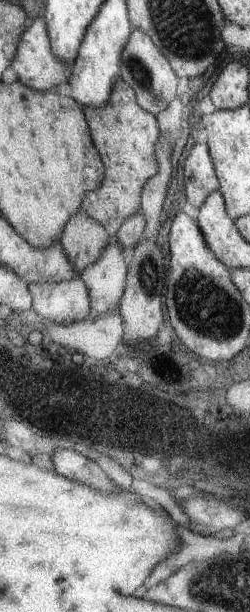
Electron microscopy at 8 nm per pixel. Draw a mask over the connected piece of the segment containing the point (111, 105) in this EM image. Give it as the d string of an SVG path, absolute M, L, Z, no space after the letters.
M117 80L108 102L99 109L84 107L89 134L104 163L105 178L99 189L82 197L82 210L92 219L105 224L111 218L132 217L140 208L140 194L149 179L158 172L155 160L157 123L149 111L136 101L135 91L126 82Z

